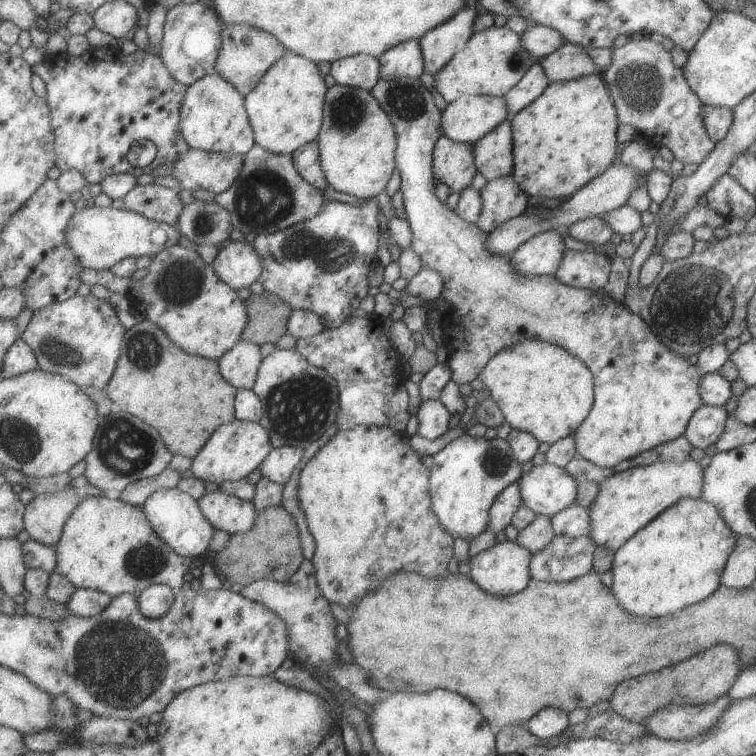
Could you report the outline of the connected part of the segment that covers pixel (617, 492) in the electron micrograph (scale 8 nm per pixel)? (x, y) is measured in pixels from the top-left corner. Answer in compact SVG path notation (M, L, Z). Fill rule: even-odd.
M697 461L660 462L645 466L630 467L613 473L598 482L597 494L588 506L588 537L595 546L616 551L626 540L662 510L669 508L683 497L699 498L703 469Z

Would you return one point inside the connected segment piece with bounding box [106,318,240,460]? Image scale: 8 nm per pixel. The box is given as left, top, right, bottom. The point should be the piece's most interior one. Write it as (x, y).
(185, 396)

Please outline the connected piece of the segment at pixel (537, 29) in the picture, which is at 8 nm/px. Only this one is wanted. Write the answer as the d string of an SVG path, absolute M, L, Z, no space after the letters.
M529 22L520 34L520 41L521 46L539 61L565 43L559 33L552 28Z

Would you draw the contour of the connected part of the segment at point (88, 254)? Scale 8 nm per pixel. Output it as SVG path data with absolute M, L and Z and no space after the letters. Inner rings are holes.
M115 206L79 209L72 216L64 233L82 266L97 270L113 268L129 257L154 256L164 248L177 244L181 236L177 226L154 221L135 211L124 211Z

